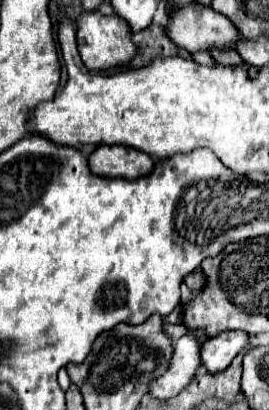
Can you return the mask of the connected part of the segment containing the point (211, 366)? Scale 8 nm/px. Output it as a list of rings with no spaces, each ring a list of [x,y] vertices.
[[[231,330],[231,332],[223,332],[219,336],[213,336],[201,348],[203,366],[209,372],[221,372],[223,368],[227,368],[231,364],[231,360],[243,348],[247,348],[247,344],[249,344],[247,332],[239,332],[239,330]]]

